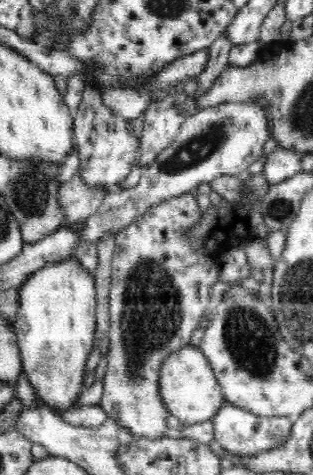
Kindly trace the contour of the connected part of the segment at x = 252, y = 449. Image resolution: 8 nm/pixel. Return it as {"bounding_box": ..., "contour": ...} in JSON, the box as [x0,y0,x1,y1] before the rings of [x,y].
{"bounding_box":[213,402,294,457],"contour":[[[225,402],[213,421],[214,441],[231,454],[239,457],[253,457],[285,445],[291,437],[294,418],[289,416],[265,417],[251,413]]]}

